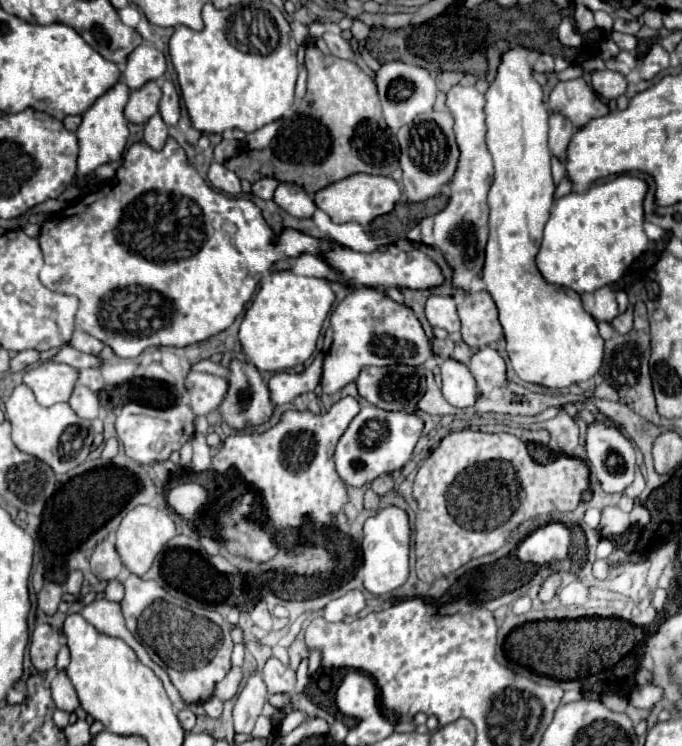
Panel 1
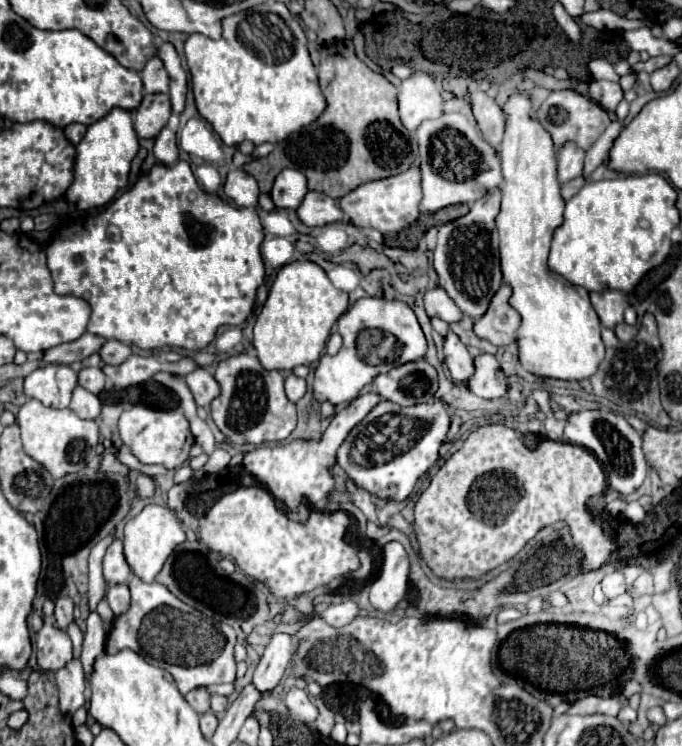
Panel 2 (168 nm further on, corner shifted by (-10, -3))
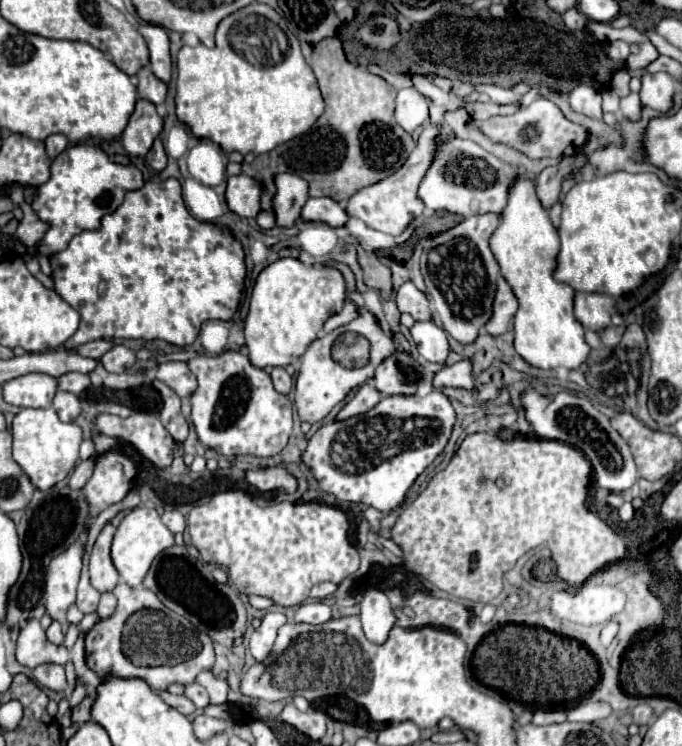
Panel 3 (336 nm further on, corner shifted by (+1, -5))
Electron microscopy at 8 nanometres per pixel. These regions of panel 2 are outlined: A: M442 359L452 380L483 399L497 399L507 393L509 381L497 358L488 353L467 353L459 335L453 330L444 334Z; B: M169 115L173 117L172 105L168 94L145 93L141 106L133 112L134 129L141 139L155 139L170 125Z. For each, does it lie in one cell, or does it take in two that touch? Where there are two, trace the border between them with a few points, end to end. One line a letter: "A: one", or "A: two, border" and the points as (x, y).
A: two, border (474, 355), (472, 359), (473, 370), (462, 384)
B: one

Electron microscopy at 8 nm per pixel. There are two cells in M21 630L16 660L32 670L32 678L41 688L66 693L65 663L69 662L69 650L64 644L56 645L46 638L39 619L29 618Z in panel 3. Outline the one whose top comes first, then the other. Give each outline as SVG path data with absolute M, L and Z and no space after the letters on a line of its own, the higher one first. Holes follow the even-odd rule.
M29 618L26 626L19 632L16 660L25 667L35 667L48 663L65 666L69 662L69 650L64 644L56 645L46 638L45 629L39 619Z
M55 663L40 665L32 670L32 678L41 688L48 688L52 691L66 693L67 683L65 666Z

